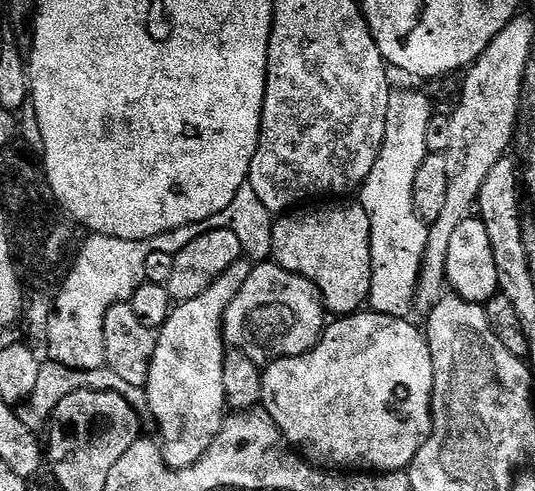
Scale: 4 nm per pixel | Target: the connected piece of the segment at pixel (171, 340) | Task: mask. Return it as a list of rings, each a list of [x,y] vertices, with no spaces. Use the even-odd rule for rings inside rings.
[[[241,256],[234,264],[230,264],[226,272],[202,296],[175,305],[166,324],[157,333],[154,357],[151,360],[144,393],[148,410],[160,436],[158,444],[163,460],[173,470],[192,467],[197,463],[221,431],[228,410],[223,383],[223,362],[226,355],[223,320],[226,308],[234,297],[238,296],[242,285],[250,278],[254,266],[255,263],[250,258]]]

